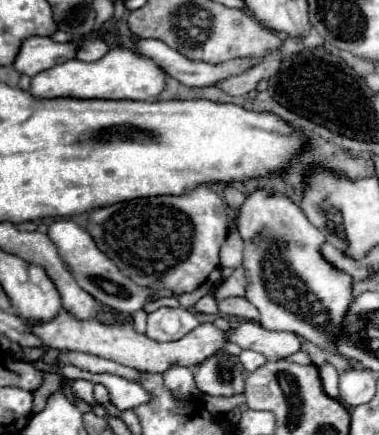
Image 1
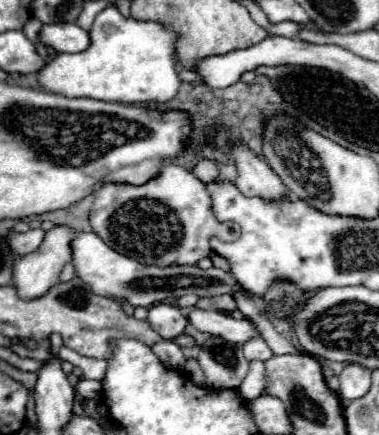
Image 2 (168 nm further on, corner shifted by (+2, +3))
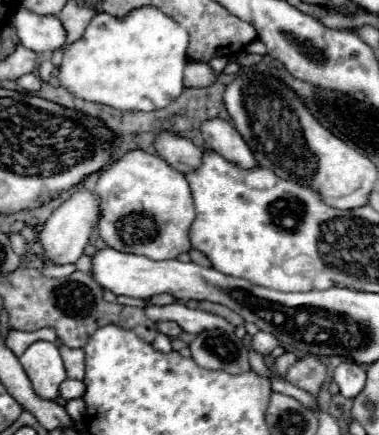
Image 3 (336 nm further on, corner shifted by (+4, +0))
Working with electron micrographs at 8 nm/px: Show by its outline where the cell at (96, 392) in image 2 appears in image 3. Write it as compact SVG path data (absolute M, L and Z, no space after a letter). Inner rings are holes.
M63 380L63 384L59 386L59 394L65 398L65 400L73 400L73 398L81 398L85 394L85 384L81 380Z

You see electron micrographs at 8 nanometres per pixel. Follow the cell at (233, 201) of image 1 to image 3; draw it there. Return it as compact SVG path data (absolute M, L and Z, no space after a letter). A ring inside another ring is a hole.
M161 132L155 140L157 154L175 170L187 174L201 164L203 150L195 146L189 138L173 134L173 132Z

